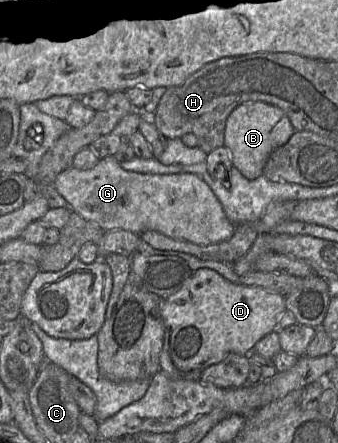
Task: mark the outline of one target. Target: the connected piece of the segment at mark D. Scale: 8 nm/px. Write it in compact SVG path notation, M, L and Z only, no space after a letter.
M212 269L195 270L179 291L161 300L159 312L166 333L160 370L174 379L200 380L205 368L229 354L249 355L260 339L277 330L285 311L285 297L278 293L232 283Z

